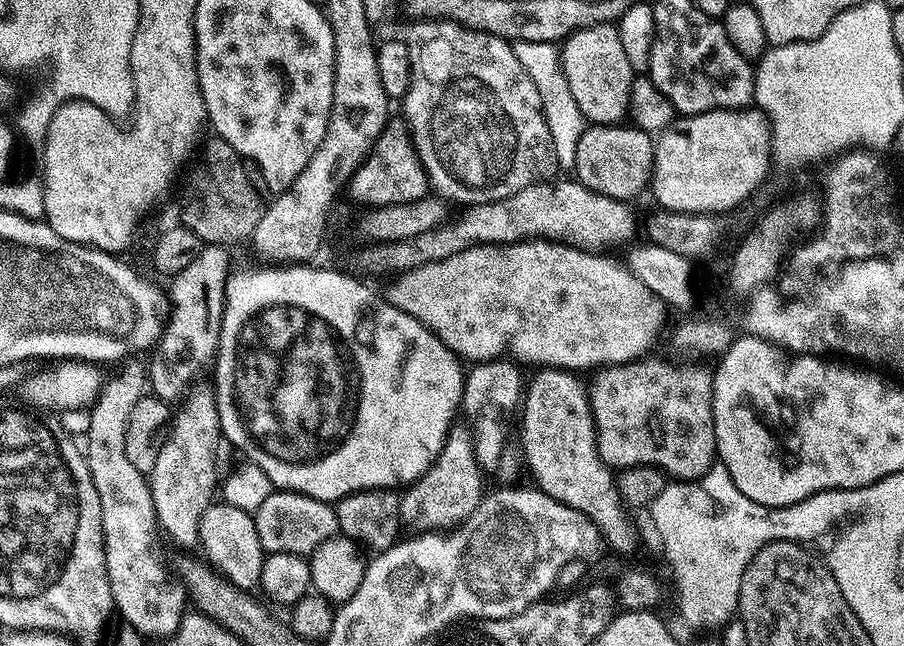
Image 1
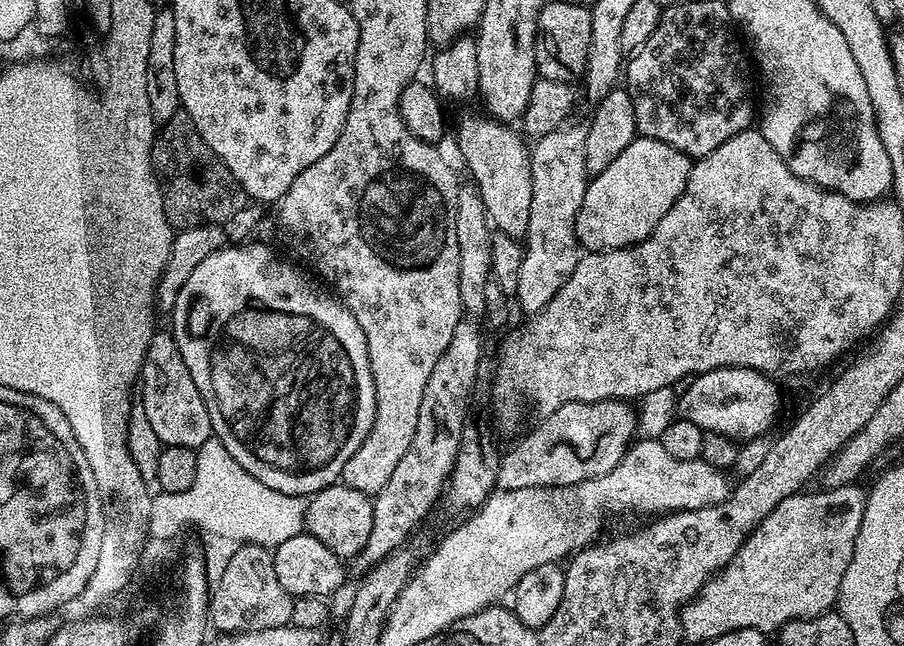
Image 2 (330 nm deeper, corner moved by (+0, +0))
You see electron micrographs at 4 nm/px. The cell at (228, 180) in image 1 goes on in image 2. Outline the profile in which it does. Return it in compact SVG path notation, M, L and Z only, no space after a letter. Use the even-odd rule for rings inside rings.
M183 110L176 112L170 122L157 131L152 144L152 169L160 182L160 193L166 210L166 218L180 228L193 228L207 224L223 225L230 214L246 207L242 186L230 174L230 170L206 146L202 134L194 126L194 118Z

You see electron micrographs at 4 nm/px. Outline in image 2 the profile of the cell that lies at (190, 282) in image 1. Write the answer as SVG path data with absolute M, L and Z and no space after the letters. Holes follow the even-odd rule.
M153 331L146 358L140 367L138 392L139 388L147 431L149 428L161 440L161 445L197 449L202 446L202 442L213 439L210 414L202 394L198 394L198 386L194 386L194 378L190 378L190 370L186 370L186 362L182 362L182 353L178 351L171 331Z

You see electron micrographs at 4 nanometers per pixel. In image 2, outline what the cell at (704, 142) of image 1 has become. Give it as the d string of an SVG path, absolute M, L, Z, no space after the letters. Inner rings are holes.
M637 135L636 139L602 170L602 174L591 177L588 181L586 198L582 198L582 206L576 219L576 237L580 240L581 249L588 252L602 252L610 248L629 248L631 244L640 244L666 218L670 206L678 202L684 193L686 182L690 178L690 170L694 163L693 157L680 152L666 142L658 142L654 138Z

